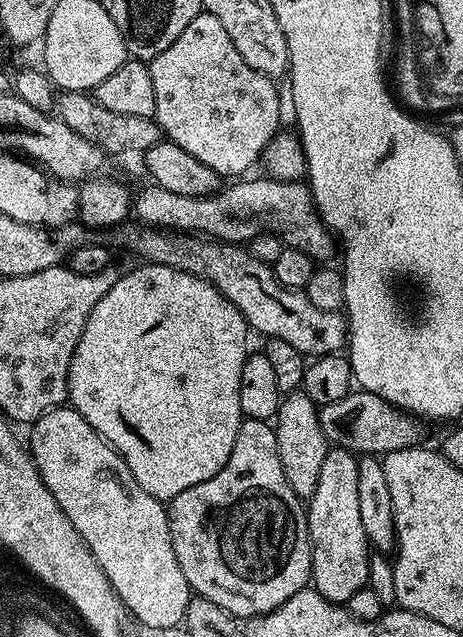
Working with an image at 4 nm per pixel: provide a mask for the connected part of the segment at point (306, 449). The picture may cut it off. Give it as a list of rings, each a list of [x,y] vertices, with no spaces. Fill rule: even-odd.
[[[301,391],[287,393],[278,404],[278,416],[273,422],[276,435],[276,451],[280,455],[280,467],[284,467],[284,479],[297,497],[308,499],[316,491],[316,482],[320,480],[320,467],[328,442],[324,431],[320,431],[318,418],[319,406]]]

